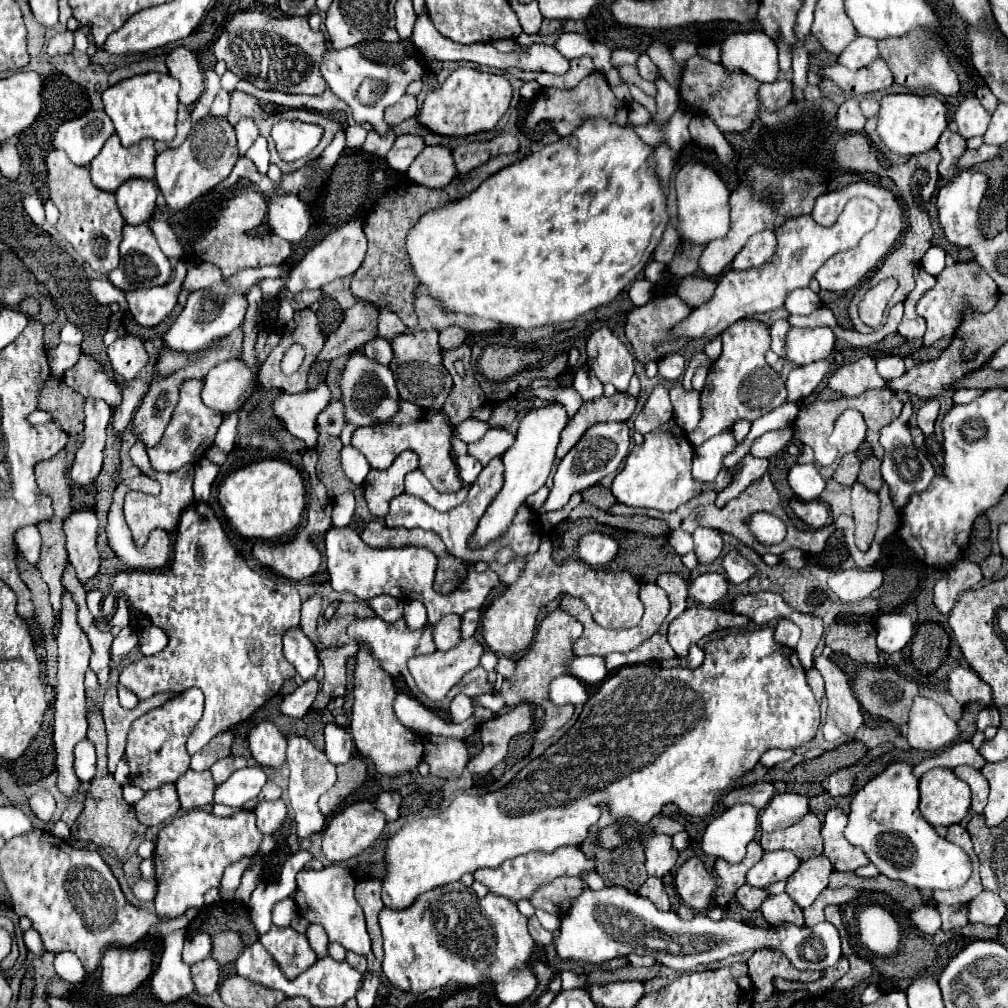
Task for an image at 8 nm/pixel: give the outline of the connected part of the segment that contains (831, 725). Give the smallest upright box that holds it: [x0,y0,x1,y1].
[814,657,864,741]

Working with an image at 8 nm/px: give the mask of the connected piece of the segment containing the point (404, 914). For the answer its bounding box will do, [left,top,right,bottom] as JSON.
[380,881,536,1005]

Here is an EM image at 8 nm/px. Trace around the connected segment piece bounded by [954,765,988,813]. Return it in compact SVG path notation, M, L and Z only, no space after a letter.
M960 765L954 769L954 773L958 779L966 781L972 789L972 811L982 813L986 807L986 801L988 801L988 781L984 779L982 771L968 767L968 765Z

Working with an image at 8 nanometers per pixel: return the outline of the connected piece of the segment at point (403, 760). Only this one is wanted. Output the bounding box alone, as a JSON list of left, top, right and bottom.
[350,647,422,775]

